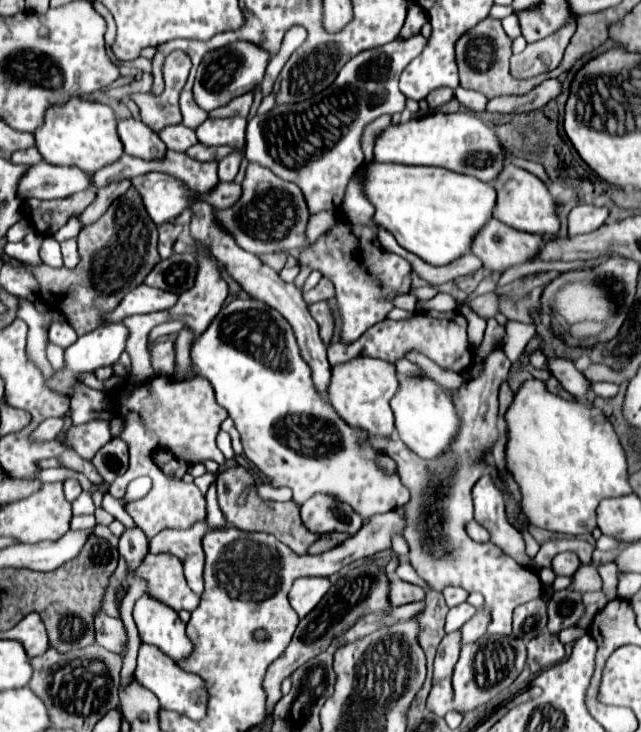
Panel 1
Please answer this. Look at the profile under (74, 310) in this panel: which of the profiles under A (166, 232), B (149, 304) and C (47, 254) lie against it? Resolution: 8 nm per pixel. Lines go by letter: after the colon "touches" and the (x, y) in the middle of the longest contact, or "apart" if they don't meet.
A: touches (157, 242)
B: touches (120, 303)
C: touches (51, 266)

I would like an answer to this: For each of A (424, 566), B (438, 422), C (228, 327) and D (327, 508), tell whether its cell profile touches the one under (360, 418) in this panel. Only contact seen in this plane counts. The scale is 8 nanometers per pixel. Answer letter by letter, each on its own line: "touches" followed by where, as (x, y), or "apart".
A: touches (382, 436)
B: touches (391, 407)
C: touches (343, 418)
D: apart

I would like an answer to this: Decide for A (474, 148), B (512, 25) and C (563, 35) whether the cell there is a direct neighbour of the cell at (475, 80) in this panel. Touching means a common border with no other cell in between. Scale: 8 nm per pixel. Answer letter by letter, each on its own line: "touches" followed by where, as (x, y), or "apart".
A: apart
B: touches (505, 31)
C: touches (516, 77)

